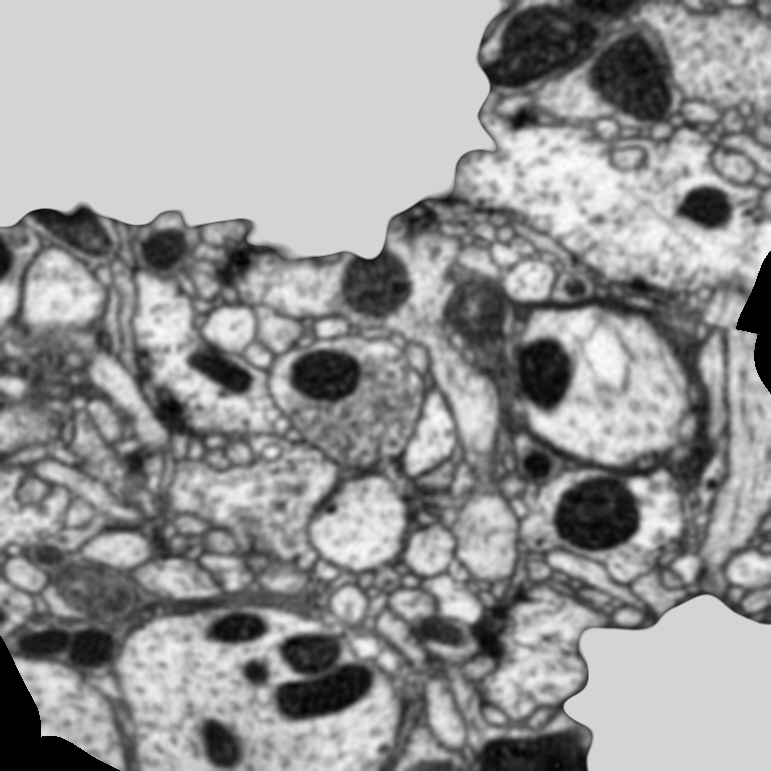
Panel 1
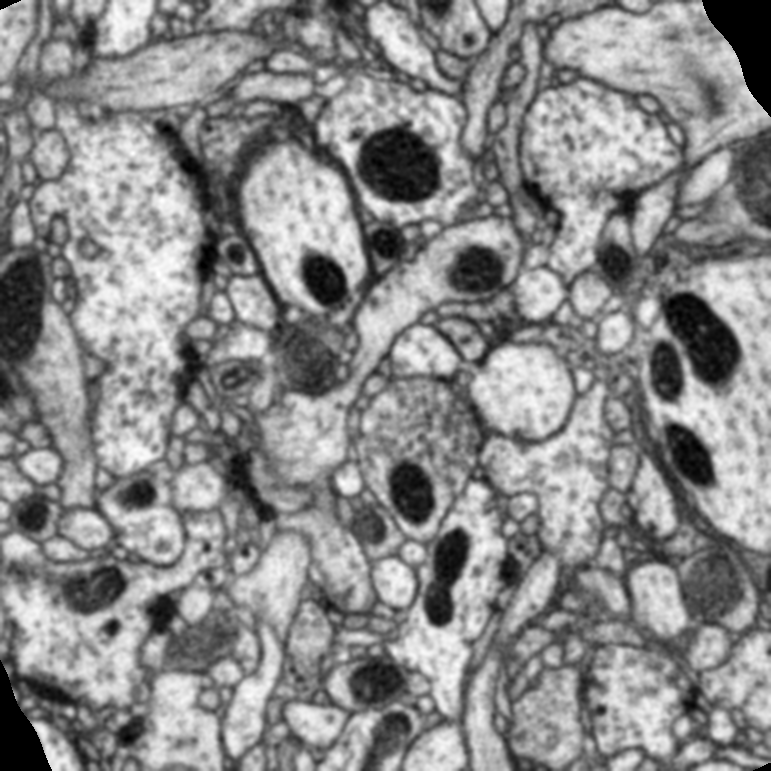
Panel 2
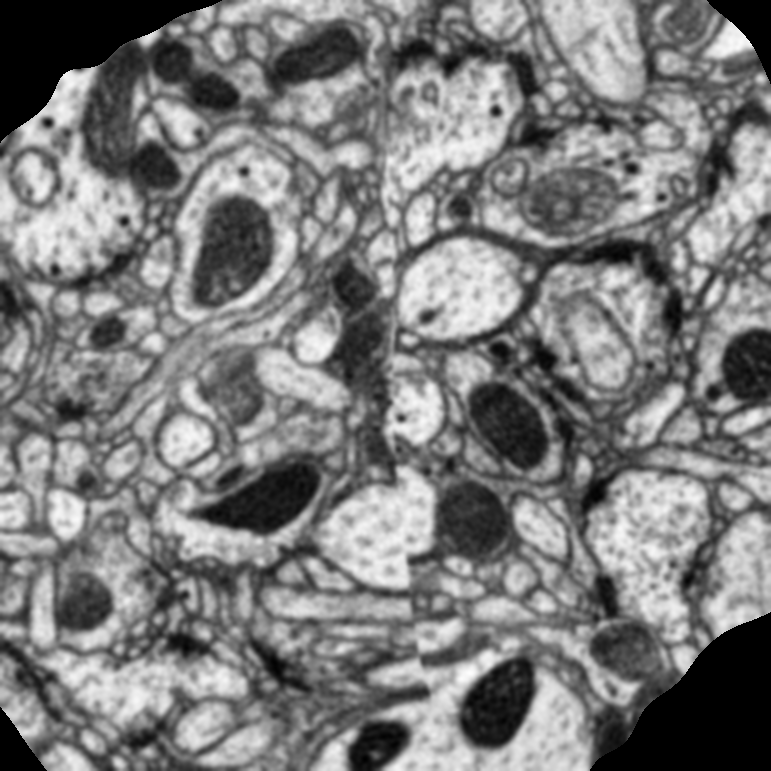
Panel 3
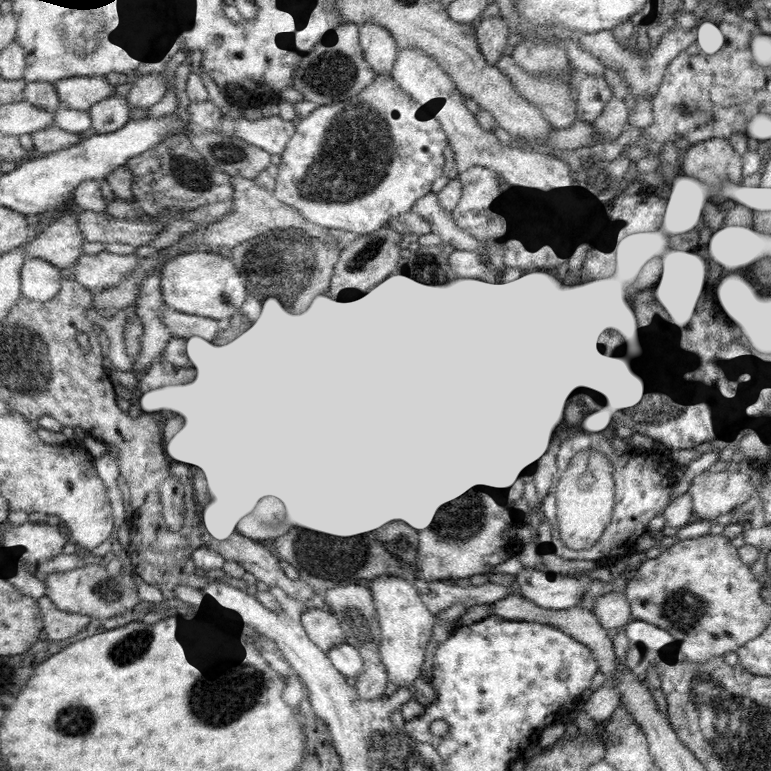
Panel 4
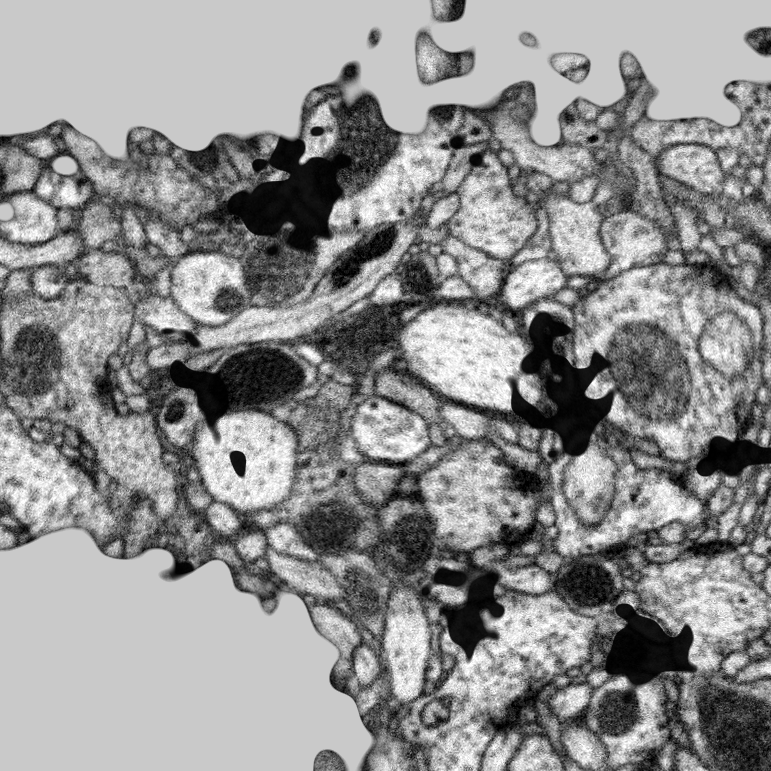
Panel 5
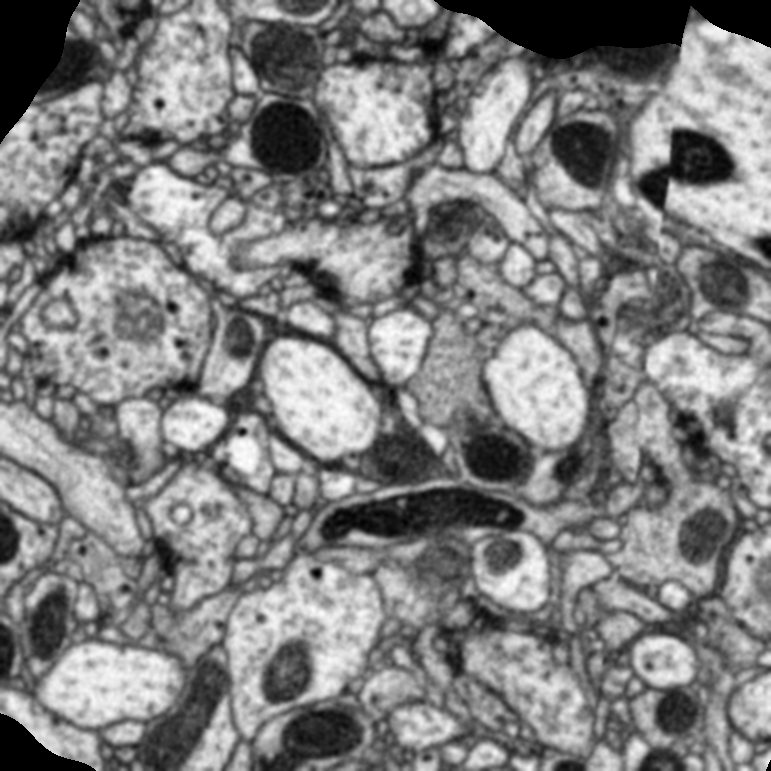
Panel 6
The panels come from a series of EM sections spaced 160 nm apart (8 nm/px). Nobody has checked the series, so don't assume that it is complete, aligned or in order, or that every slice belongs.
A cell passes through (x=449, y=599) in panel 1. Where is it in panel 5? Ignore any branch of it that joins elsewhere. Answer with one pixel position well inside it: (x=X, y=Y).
(x=507, y=646)

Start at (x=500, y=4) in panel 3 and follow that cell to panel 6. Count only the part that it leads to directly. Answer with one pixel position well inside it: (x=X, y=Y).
(x=28, y=492)

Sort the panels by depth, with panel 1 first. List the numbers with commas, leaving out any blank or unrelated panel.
1, 2, 3, 4, 5, 6

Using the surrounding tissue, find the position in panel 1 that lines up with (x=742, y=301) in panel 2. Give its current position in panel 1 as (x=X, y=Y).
(x=319, y=748)

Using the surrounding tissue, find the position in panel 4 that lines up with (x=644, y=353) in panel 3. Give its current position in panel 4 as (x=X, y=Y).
(x=615, y=541)

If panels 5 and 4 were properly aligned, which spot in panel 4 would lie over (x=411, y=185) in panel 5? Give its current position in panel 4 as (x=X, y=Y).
(x=409, y=179)

